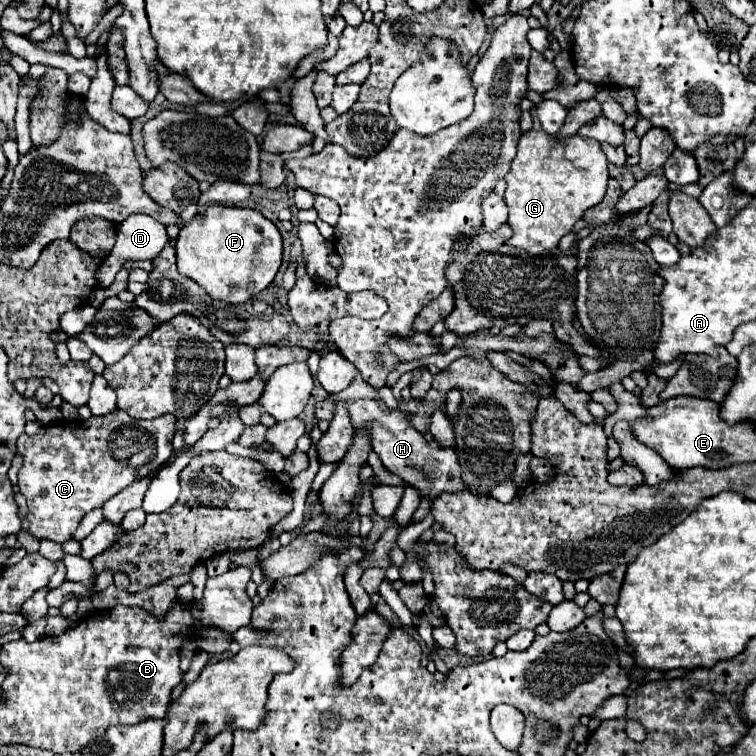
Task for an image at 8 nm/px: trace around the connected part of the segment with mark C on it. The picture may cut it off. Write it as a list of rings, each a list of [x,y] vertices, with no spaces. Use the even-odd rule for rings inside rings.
[[[116,409],[106,417],[50,423],[34,435],[20,435],[18,453],[24,457],[24,465],[18,473],[18,485],[28,501],[28,533],[56,543],[72,539],[88,511],[102,507],[110,497],[170,461],[174,425],[174,417],[134,421]]]

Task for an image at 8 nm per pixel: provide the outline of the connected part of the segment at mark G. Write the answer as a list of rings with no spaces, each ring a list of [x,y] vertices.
[[[526,131],[518,141],[518,153],[506,179],[504,201],[510,217],[508,225],[514,235],[508,239],[512,247],[524,249],[528,255],[540,255],[558,247],[558,241],[570,233],[572,225],[586,209],[604,199],[608,183],[608,161],[600,143],[584,137],[556,137],[546,131]]]

